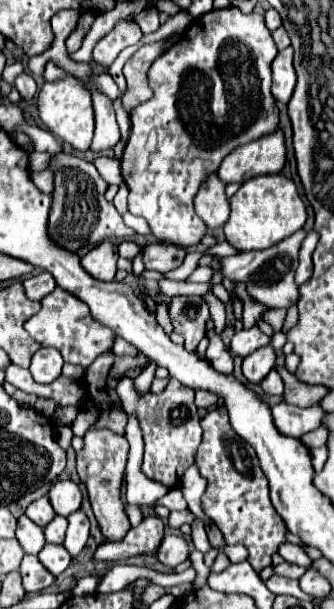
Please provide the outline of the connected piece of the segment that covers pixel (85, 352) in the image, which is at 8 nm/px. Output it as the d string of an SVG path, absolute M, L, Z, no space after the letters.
M55 287L53 293L49 293L43 301L41 301L41 309L39 313L35 313L27 323L25 323L25 331L39 341L43 347L55 347L65 363L73 363L73 365L81 365L81 367L89 367L99 355L107 353L113 349L113 341L115 341L115 331L101 325L99 321L95 321L89 313L89 307L77 299L75 295L71 295L69 291Z

